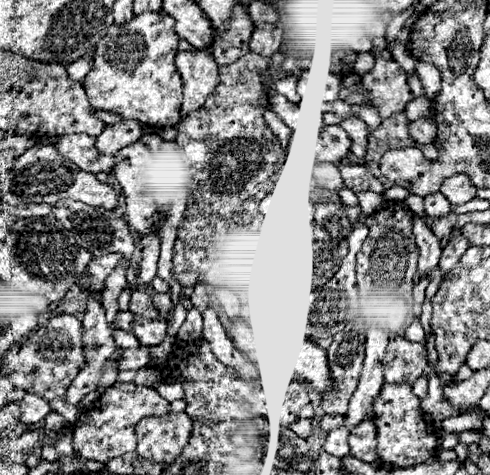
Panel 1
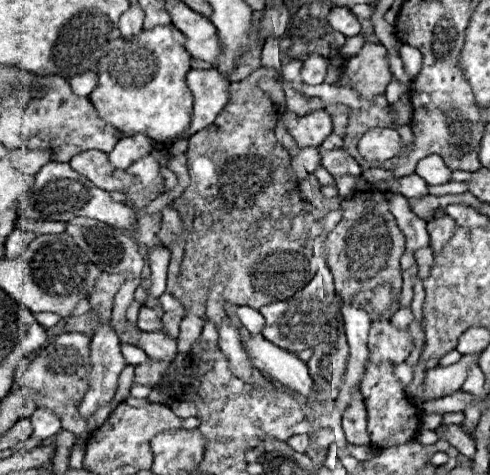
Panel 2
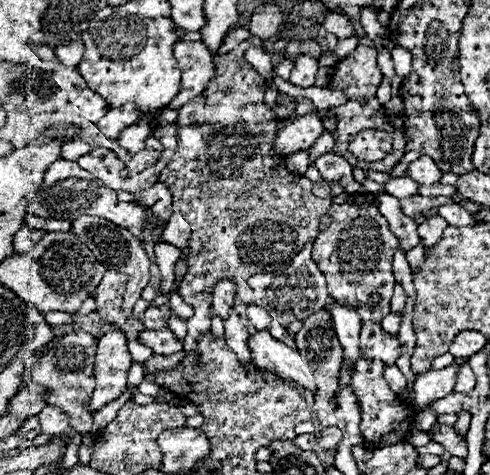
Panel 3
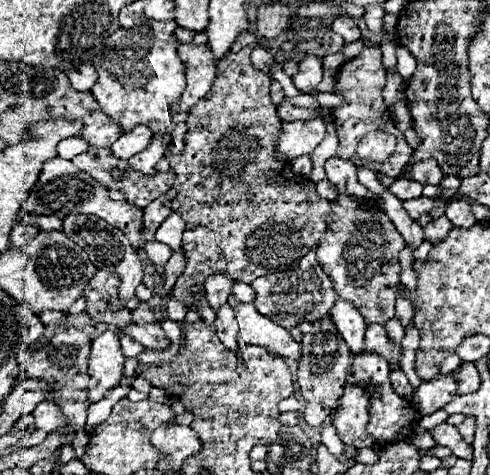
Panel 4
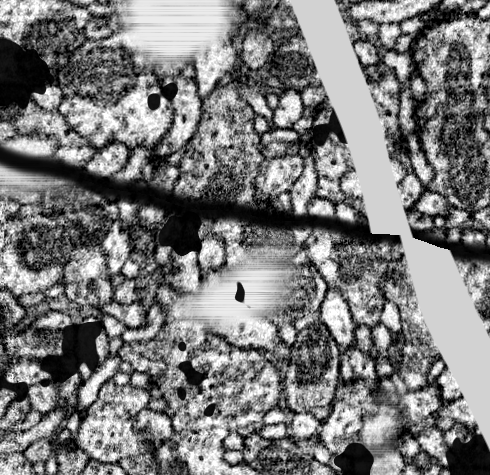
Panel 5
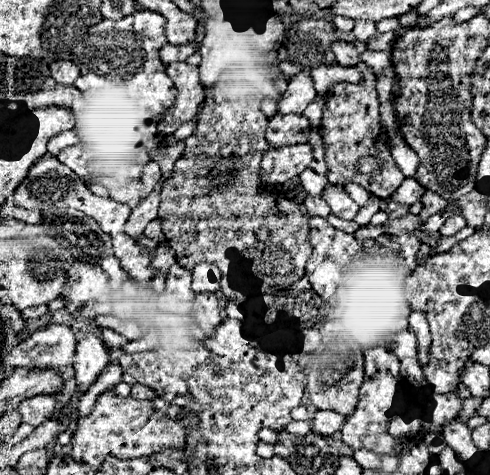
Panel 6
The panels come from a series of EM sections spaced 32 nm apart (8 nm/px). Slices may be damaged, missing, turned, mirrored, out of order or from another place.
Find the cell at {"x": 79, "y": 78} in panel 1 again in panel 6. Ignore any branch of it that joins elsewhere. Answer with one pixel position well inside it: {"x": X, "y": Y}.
{"x": 64, "y": 72}

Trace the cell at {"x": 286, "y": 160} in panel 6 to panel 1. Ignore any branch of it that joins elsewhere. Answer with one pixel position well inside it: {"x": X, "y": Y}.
{"x": 331, "y": 146}

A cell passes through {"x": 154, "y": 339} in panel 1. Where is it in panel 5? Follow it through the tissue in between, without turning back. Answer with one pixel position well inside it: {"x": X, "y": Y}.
{"x": 135, "y": 315}

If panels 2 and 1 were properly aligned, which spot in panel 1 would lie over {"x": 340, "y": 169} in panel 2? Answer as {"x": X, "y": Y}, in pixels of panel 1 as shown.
{"x": 362, "y": 187}

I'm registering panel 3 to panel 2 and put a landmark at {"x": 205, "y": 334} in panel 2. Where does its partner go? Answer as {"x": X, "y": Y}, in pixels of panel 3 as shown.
{"x": 213, "y": 332}

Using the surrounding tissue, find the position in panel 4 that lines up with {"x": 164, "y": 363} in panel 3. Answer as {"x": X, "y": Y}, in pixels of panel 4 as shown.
{"x": 158, "y": 362}

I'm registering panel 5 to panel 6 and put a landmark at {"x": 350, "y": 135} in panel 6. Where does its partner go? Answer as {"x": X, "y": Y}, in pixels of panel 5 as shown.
{"x": 338, "y": 150}

